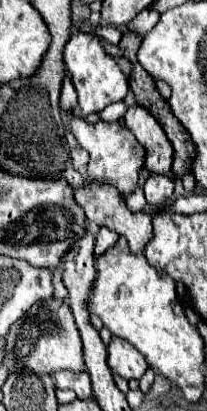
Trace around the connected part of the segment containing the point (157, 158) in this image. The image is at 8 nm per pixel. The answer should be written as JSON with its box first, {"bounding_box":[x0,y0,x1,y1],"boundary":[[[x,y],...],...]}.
{"bounding_box":[125,104,177,180],"boundary":[[[137,104],[131,106],[125,114],[125,124],[135,134],[135,138],[139,142],[143,142],[143,146],[147,146],[145,168],[153,174],[165,174],[171,180],[175,180],[177,176],[171,170],[173,146],[167,140],[159,122],[149,114],[149,110],[143,106],[137,106]]]}

